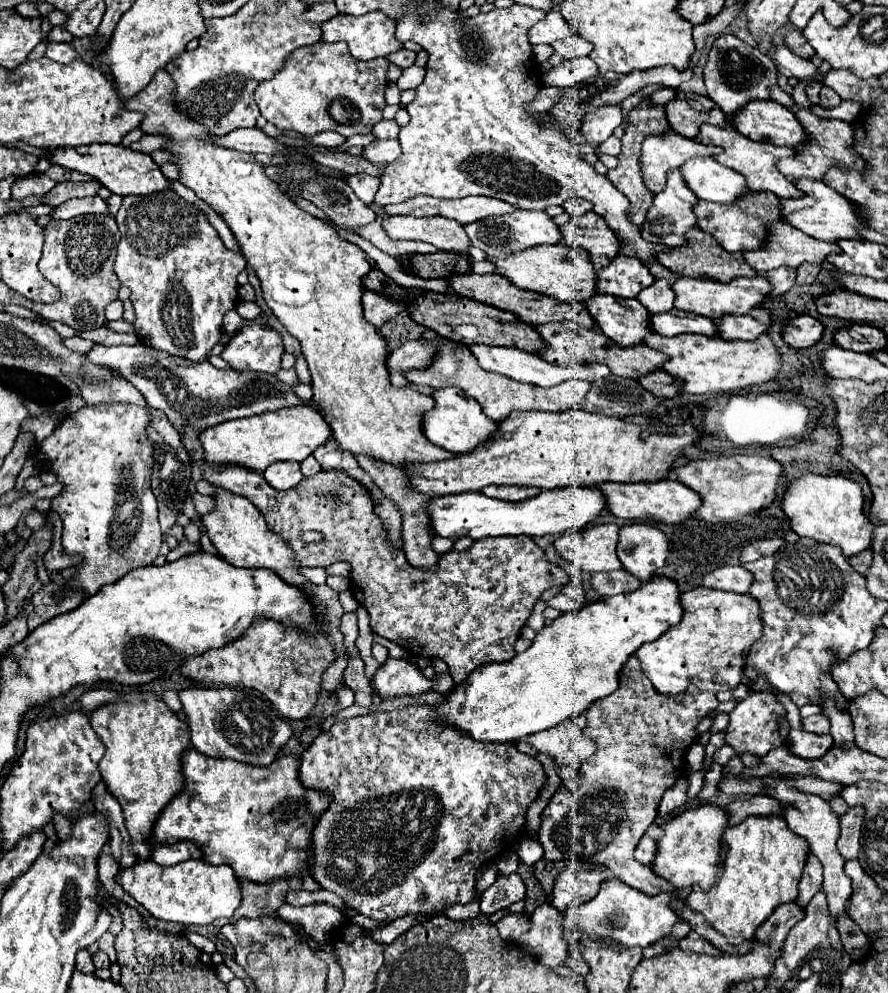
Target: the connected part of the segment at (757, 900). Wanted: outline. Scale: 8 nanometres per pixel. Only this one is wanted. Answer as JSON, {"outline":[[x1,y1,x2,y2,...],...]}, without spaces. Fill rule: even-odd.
{"outline":[[749,816,745,822,727,828,723,842,729,850,721,878,709,892,693,888,685,902,689,902,691,910,703,914,727,942,737,946,741,942,751,942,757,926,761,926,779,904,797,898,797,886,809,846,805,838,789,830,781,816]]}

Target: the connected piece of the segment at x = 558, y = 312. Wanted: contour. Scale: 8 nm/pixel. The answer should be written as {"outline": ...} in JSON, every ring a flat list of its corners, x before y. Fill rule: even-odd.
{"outline":[[461,274,461,276,449,278,449,284,451,284,451,288,457,294,461,294,465,298,471,298,471,300,477,300,477,302,483,302,483,304,489,304,493,308,501,308,501,310,513,312,515,316,519,316,519,320,529,322,533,326,537,326,537,324,549,324,549,322,563,322,563,320,577,322,577,324,581,324,587,330,591,330,591,328,597,326,595,318,589,314,589,310,583,304,577,304,577,302,559,302,555,298,547,298,545,294,537,294,537,292,531,292,531,290,521,290,521,288,513,286,513,282,509,282,505,276,499,276,499,274,487,274,487,276]]}

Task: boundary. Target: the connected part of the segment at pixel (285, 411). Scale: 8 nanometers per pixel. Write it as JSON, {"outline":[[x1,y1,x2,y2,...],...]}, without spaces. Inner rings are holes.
{"outline":[[299,404,293,408,281,408,277,412,263,412,211,426,201,432,201,444,205,450,205,460,213,466,239,464,257,472,265,472,265,468,277,460,305,460,319,446,323,446,329,436,331,428,321,412,309,404]]}

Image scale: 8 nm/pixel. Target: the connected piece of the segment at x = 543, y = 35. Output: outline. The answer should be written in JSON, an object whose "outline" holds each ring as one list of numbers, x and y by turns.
{"outline":[[549,10,547,16,529,30,529,42,531,44,553,44,571,34,573,34,573,28,569,22,565,22,559,10]]}

